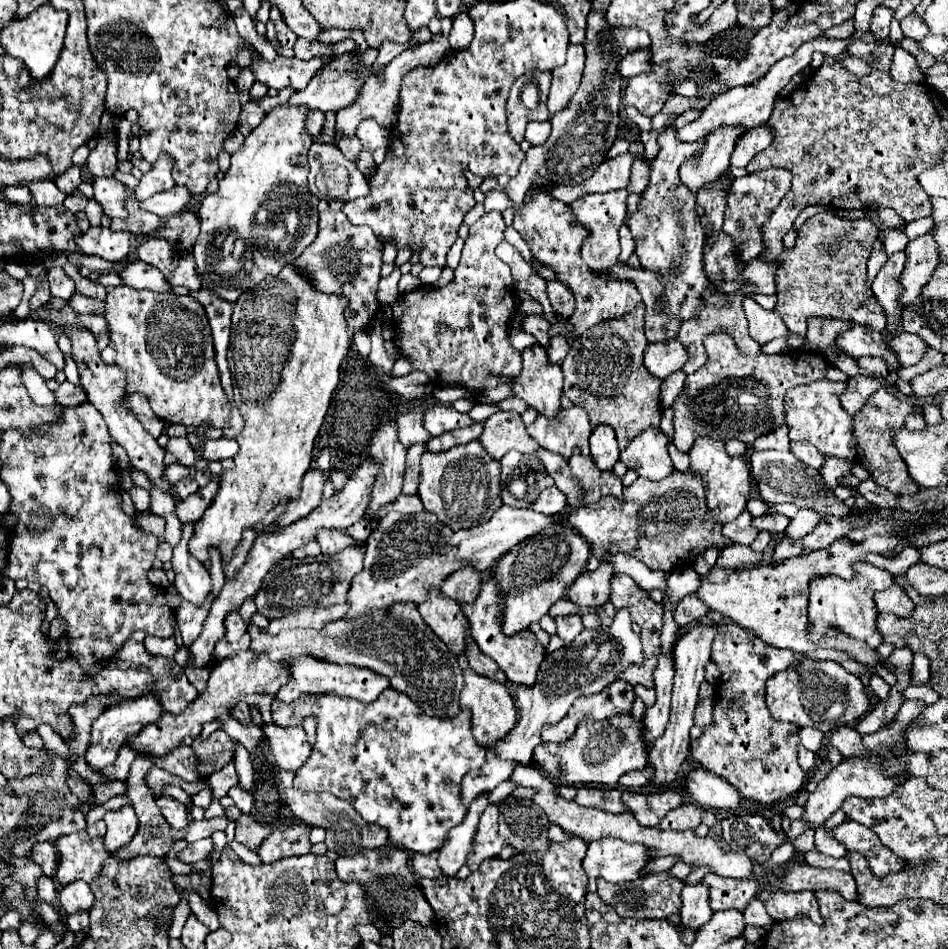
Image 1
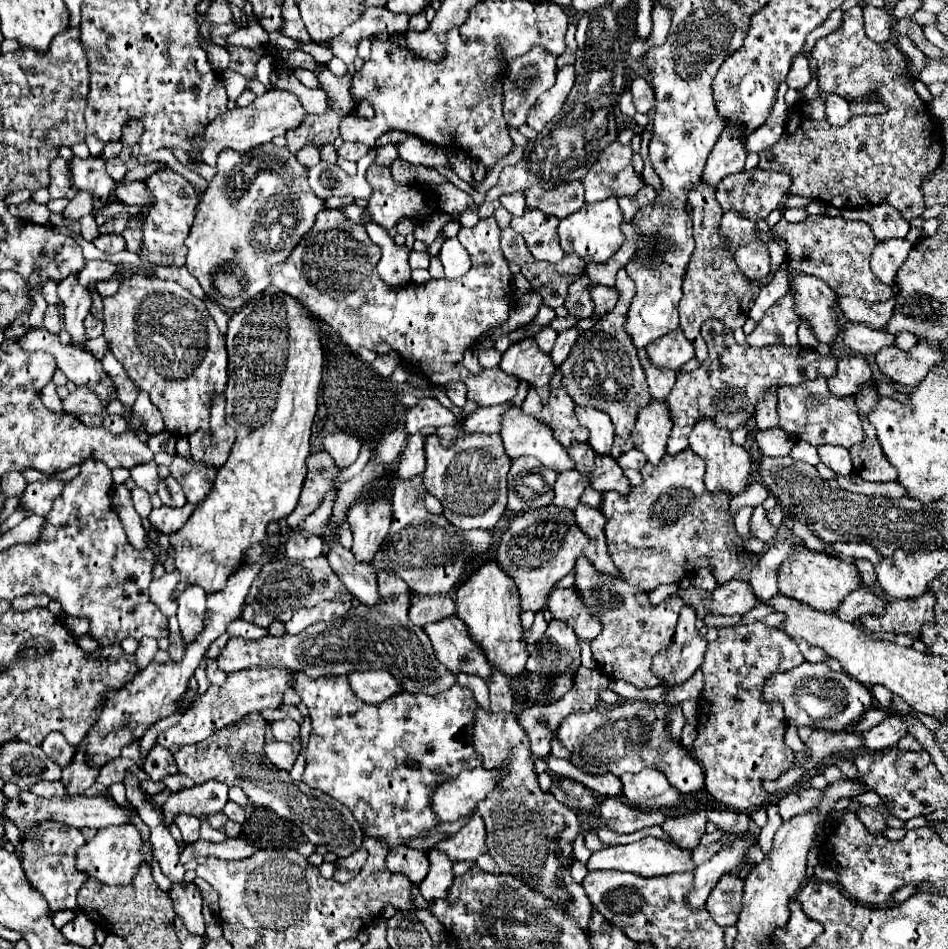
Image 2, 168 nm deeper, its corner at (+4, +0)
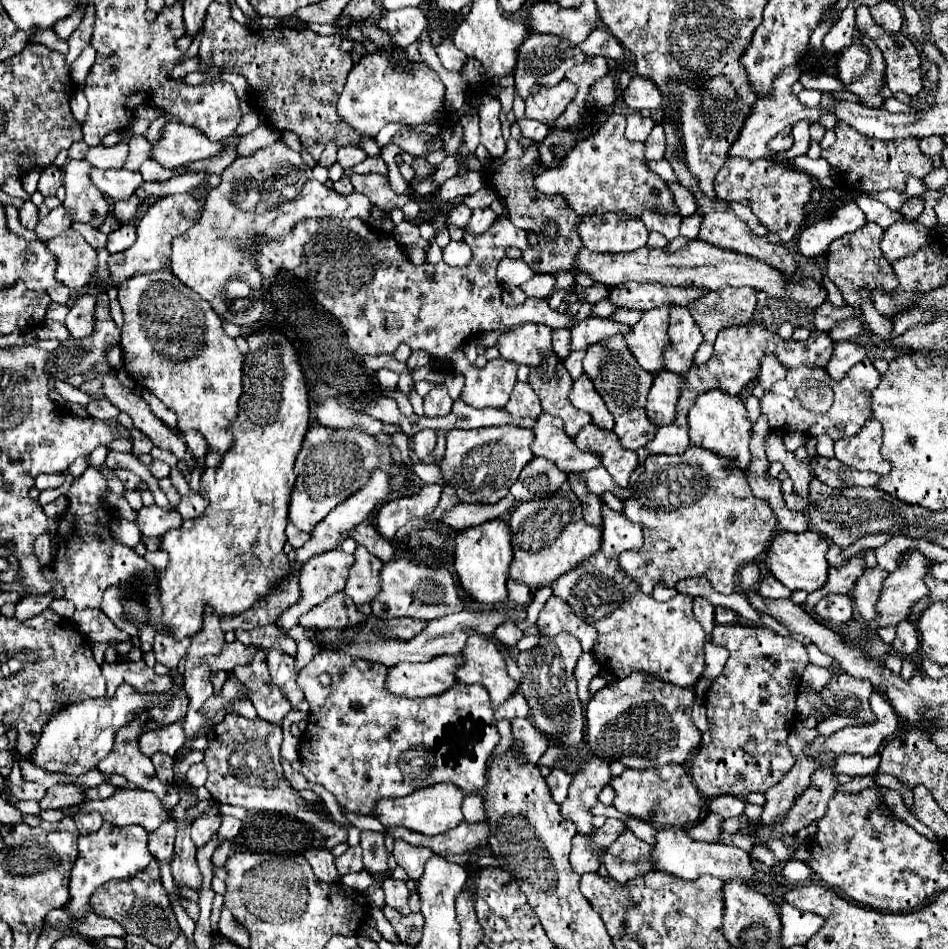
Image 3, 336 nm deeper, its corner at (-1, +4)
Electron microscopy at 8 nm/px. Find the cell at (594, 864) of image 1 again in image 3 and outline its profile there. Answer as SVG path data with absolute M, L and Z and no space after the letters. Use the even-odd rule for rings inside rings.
M660 828L656 834L656 846L652 848L652 858L656 860L656 870L664 870L672 876L678 878L686 878L686 880L694 880L696 876L716 876L722 882L740 878L742 882L754 882L760 884L756 880L756 870L750 864L750 856L748 852L736 848L736 846L726 846L726 844L708 844L708 842L698 842L692 840L686 830L682 828Z

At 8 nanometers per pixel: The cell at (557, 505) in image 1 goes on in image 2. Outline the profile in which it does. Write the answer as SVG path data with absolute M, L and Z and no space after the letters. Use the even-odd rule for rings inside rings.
M575 470L571 472L563 472L559 474L557 482L555 482L555 498L553 504L559 508L567 508L567 510L575 510L579 504L579 496L581 492L589 486L587 478Z

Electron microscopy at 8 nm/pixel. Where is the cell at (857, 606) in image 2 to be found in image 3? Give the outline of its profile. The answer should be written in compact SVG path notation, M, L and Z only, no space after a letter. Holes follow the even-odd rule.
M846 594L824 596L814 608L812 614L824 622L846 624L852 618L852 600Z

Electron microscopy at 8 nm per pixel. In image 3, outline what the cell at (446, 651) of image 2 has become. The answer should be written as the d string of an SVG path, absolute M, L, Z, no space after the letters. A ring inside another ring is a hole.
M472 632L462 656L466 658L466 664L458 668L458 680L466 684L482 684L494 706L500 706L518 692L518 682L508 676L502 654L488 638Z

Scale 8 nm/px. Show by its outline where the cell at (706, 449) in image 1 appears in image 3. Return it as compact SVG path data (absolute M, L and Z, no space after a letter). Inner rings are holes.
M708 390L698 396L696 404L688 412L688 436L694 446L708 448L716 454L732 458L732 466L744 470L750 464L748 442L752 436L752 422L748 420L744 402L740 396L728 396L720 390Z

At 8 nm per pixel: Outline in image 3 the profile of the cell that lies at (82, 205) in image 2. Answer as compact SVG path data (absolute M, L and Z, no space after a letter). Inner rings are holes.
M58 206L58 208L50 210L50 214L48 214L46 218L38 220L34 232L36 232L36 236L38 236L40 240L48 240L50 236L58 236L60 232L68 230L70 226L72 226L70 214L66 212L64 206Z

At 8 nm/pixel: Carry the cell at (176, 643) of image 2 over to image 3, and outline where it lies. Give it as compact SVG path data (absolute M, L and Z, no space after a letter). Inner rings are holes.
M162 630L162 632L158 632L156 638L154 638L154 648L152 648L152 652L154 652L154 656L156 656L156 662L164 664L170 672L174 672L176 666L178 666L178 662L180 662L180 658L182 658L182 656L186 654L186 650L188 650L188 644L190 644L190 638L184 638L182 642L176 642L176 640L172 640L168 634L164 634L164 630Z

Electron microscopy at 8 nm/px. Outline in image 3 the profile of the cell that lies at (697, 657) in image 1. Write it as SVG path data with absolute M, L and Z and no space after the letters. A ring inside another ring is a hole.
M670 764L661 768L652 767L642 770L626 768L618 778L610 780L610 786L616 790L614 808L642 822L648 822L660 828L664 826L688 828L688 826L694 826L700 818L702 800L700 800L698 788L682 765Z

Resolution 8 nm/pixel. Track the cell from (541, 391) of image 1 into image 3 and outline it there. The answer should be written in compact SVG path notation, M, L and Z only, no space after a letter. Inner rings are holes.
M528 322L522 326L512 326L498 336L496 348L500 350L502 358L536 368L540 364L546 364L546 360L552 356L550 334L552 328L544 324Z

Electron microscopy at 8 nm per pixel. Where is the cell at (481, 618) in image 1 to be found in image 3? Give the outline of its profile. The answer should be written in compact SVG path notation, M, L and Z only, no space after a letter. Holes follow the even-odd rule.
M502 518L488 520L484 524L464 528L456 536L456 550L454 550L454 568L458 572L458 578L462 582L462 588L482 604L500 604L508 598L506 590L506 576L508 566L512 560L512 544L510 534L512 530Z

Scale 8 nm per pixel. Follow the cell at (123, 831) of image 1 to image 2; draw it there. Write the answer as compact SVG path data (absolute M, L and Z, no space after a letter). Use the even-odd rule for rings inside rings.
M121 824L121 826L107 826L97 832L97 836L79 848L77 852L77 868L87 872L89 876L95 876L97 880L111 884L111 886L123 886L133 880L137 874L139 864L143 862L143 856L139 854L141 848L141 834L133 824Z

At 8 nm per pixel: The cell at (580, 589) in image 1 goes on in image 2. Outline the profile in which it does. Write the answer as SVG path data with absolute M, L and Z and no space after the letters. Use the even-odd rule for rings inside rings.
M575 586L555 588L547 600L547 608L551 610L555 620L563 620L565 624L569 624L579 638L593 640L603 628L599 620L595 620L587 612L587 606L583 604L579 592L575 592Z

